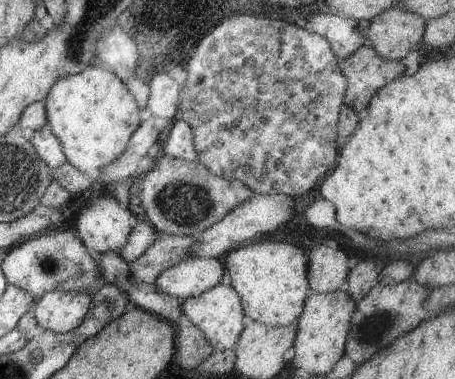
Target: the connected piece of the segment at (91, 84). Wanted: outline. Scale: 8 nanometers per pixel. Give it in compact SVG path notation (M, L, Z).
M90 66L79 74L57 79L45 101L47 124L57 137L66 161L94 179L125 151L131 135L147 116L129 89L109 68Z

